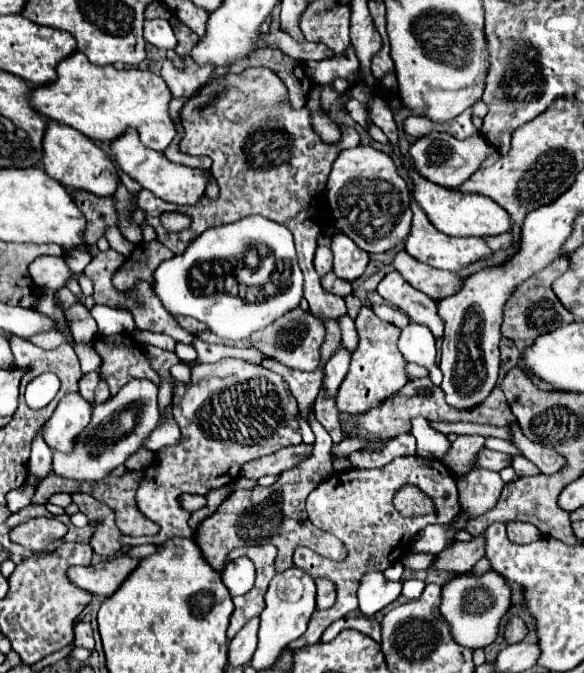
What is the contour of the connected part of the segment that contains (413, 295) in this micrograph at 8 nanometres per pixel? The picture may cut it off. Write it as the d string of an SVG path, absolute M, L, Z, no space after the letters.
M390 271L378 285L378 293L398 309L402 309L412 321L426 325L434 337L442 337L444 325L436 315L436 301L414 289L398 271Z

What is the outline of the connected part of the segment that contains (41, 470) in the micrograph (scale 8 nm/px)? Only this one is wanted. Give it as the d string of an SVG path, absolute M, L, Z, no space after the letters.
M44 427L38 429L36 437L32 439L32 453L30 453L30 461L28 461L28 473L30 475L38 475L38 477L46 477L50 473L50 465L52 465L52 453L48 443L44 441Z

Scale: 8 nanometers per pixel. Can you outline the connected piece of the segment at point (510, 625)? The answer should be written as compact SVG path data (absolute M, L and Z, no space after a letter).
M512 617L504 625L504 639L506 639L506 643L520 643L526 633L528 633L528 627L526 627L526 623L520 617Z

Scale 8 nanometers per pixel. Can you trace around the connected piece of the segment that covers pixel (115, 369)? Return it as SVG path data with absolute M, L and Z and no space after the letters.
M98 335L94 339L94 349L102 357L100 375L102 381L108 383L112 395L116 395L116 391L120 391L130 377L146 377L160 383L158 375L150 369L142 345L130 335Z

